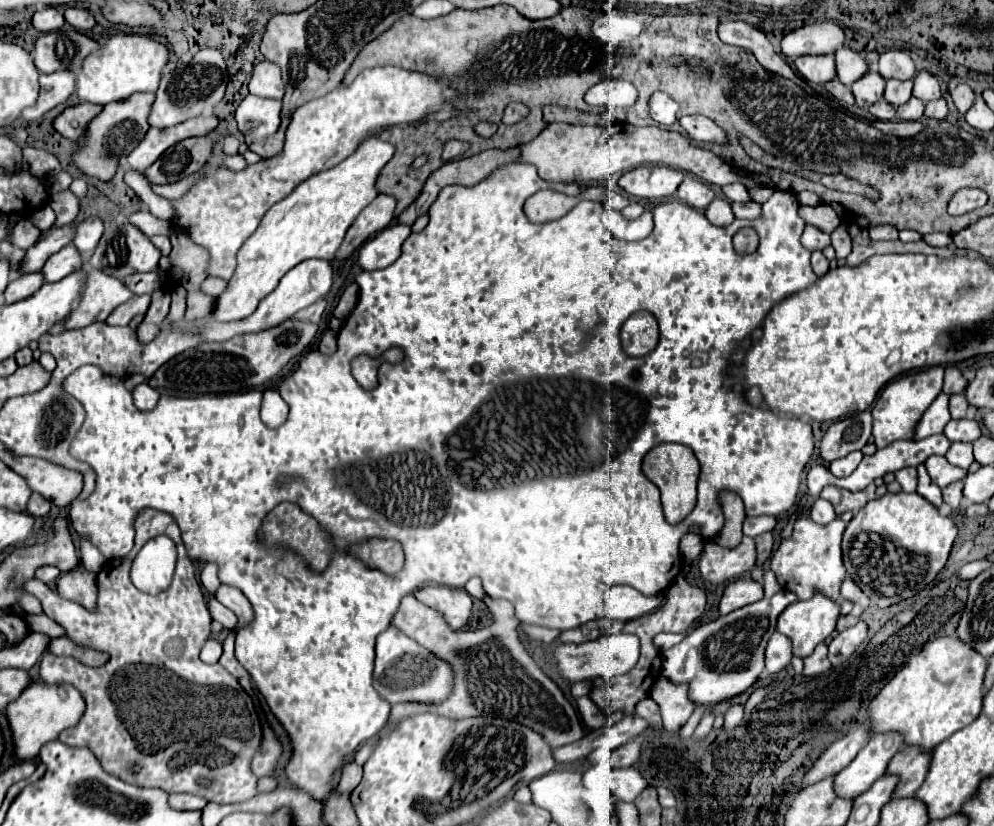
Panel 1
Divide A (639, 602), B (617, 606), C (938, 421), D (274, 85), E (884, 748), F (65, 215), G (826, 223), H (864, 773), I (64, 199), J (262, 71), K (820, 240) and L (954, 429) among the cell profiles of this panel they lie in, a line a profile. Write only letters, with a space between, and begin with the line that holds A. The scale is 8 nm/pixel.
A B
C
D J
E H
F I
G
K
L

